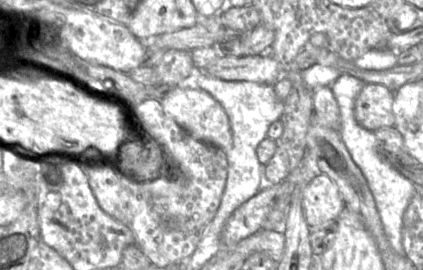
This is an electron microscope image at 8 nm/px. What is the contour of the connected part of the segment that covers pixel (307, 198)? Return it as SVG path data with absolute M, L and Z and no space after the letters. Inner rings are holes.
M325 174L315 176L303 191L302 211L310 230L335 223L344 208L337 185Z

